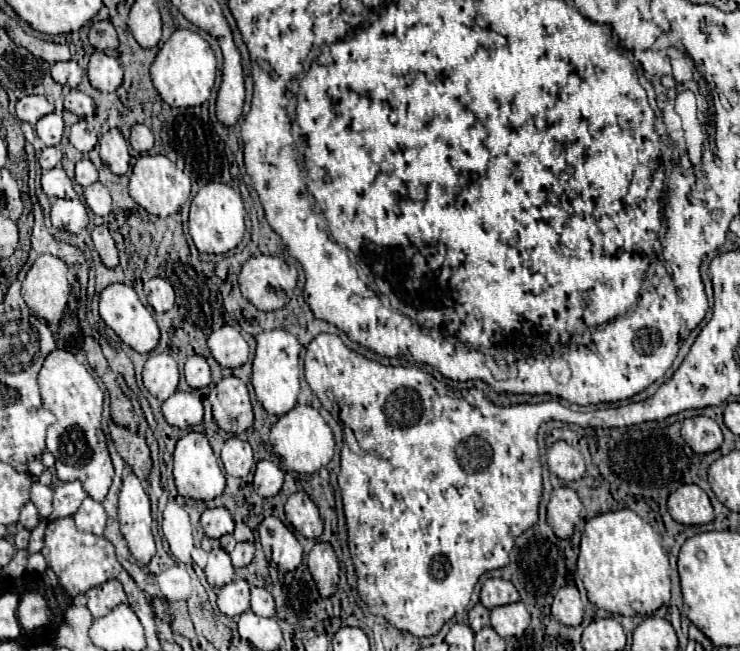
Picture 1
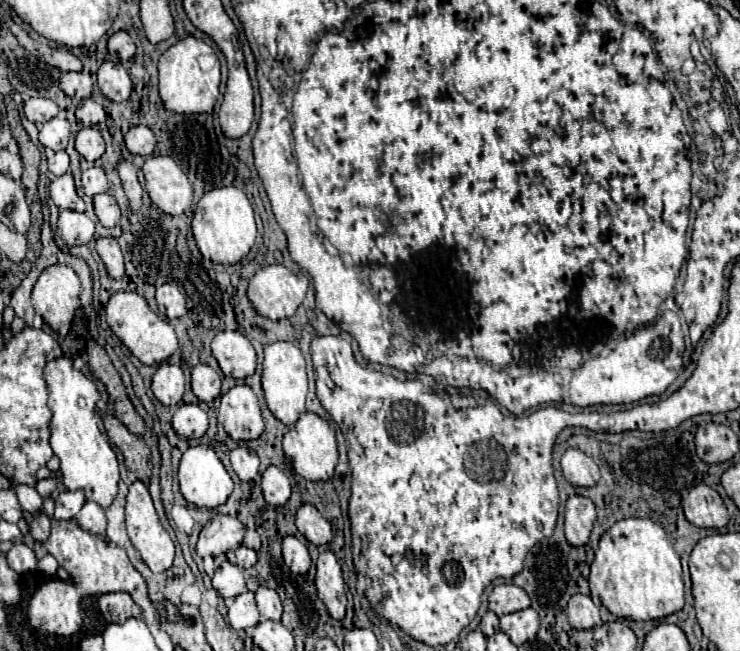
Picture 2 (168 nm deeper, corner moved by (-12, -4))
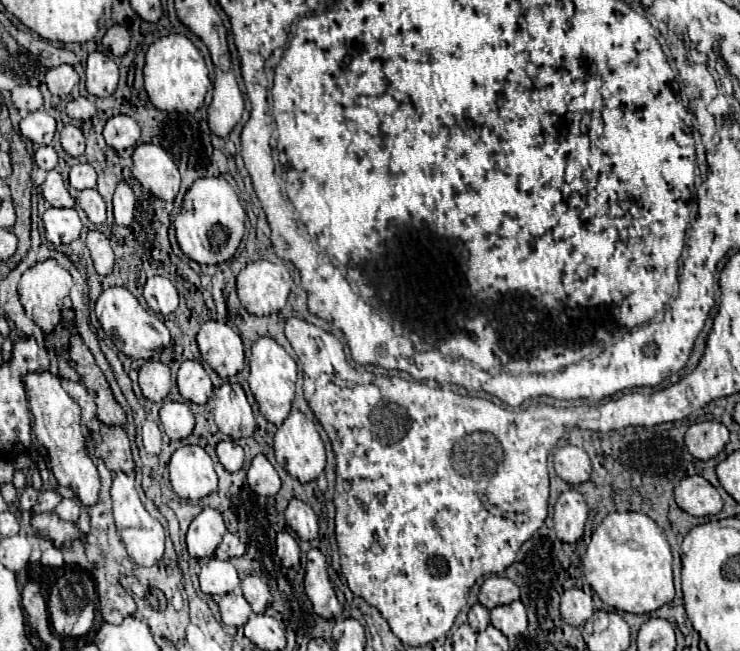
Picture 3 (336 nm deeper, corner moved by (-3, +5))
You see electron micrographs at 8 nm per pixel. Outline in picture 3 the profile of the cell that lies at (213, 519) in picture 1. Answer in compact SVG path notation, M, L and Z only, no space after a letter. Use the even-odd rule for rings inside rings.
M205 507L189 525L187 549L191 557L211 557L227 533L223 515L217 509Z

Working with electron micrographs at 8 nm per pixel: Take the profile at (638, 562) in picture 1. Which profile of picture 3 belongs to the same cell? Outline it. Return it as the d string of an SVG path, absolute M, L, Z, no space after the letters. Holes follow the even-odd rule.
M609 513L593 531L583 559L583 573L599 599L627 613L651 613L675 597L671 549L663 531L645 513Z

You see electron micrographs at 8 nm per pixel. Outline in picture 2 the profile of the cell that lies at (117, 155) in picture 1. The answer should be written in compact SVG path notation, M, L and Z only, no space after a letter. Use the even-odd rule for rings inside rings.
M122 160L120 166L118 166L118 174L120 174L120 180L122 180L124 192L126 192L128 200L130 200L130 210L138 212L142 208L142 186L138 182L134 164L128 162L128 160Z

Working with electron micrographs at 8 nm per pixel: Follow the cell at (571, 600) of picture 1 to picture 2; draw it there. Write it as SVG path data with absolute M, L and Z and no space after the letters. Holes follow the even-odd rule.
M574 594L568 602L568 622L578 630L590 630L602 622L600 610L590 596Z

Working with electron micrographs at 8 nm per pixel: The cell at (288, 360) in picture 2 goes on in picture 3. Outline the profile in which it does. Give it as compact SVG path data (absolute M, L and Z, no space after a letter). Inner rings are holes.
M261 337L253 343L249 365L251 365L249 387L255 401L259 403L259 411L267 417L267 421L279 427L291 411L291 401L295 395L295 381L297 381L297 365L289 357L289 353L271 337Z

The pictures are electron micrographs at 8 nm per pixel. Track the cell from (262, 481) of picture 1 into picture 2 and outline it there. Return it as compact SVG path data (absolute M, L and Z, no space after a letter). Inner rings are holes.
M268 466L262 472L262 484L260 486L262 486L264 500L268 504L282 506L290 498L290 482L288 482L286 474L282 470L278 470L276 466Z

